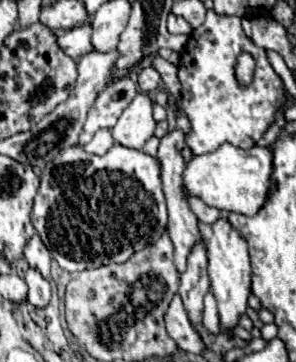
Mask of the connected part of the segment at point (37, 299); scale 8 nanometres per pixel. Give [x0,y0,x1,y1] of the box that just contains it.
[24,267,50,307]

